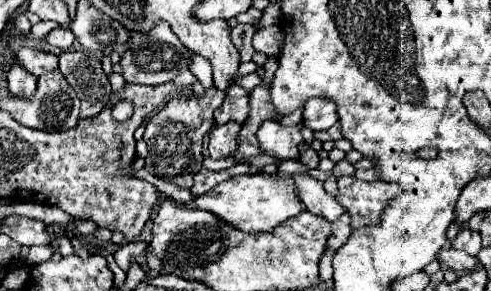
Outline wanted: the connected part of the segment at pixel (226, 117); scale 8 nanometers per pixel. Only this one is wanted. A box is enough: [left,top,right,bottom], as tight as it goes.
[214,80,250,124]

